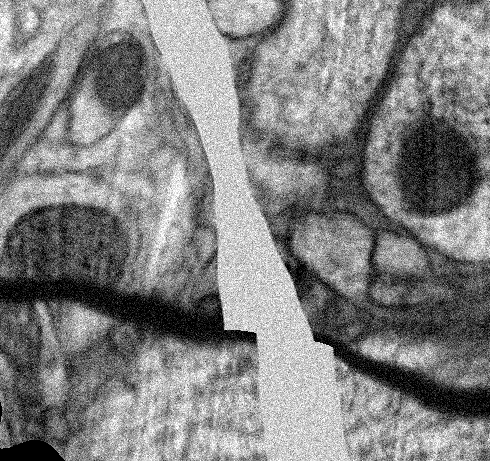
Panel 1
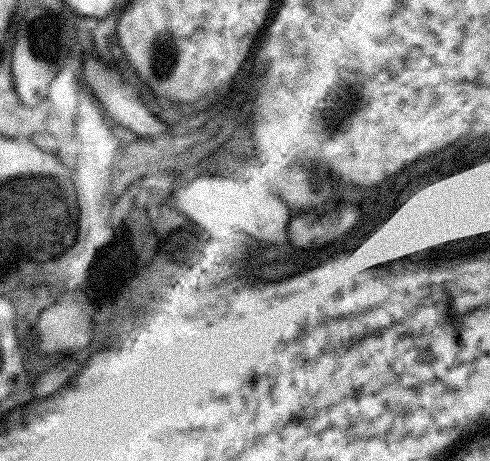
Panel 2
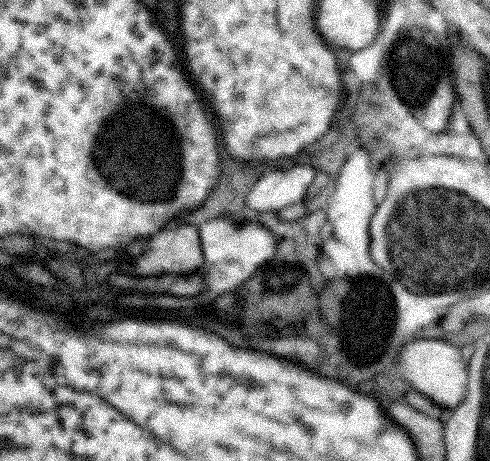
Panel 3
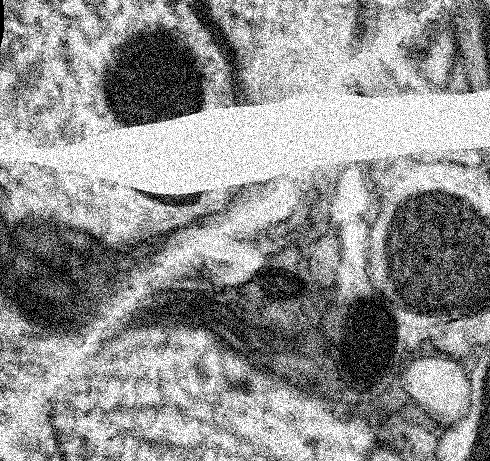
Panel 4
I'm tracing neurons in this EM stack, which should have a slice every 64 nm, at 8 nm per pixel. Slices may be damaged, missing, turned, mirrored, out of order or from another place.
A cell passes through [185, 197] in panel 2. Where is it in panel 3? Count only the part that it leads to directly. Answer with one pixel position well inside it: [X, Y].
[231, 252]

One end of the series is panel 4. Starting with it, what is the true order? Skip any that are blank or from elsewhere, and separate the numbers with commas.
4, 3, 1, 2

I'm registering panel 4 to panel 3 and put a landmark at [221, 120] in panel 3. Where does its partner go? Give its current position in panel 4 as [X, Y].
[239, 55]

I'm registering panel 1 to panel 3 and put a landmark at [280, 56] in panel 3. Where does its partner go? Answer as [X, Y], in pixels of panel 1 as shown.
[318, 49]

